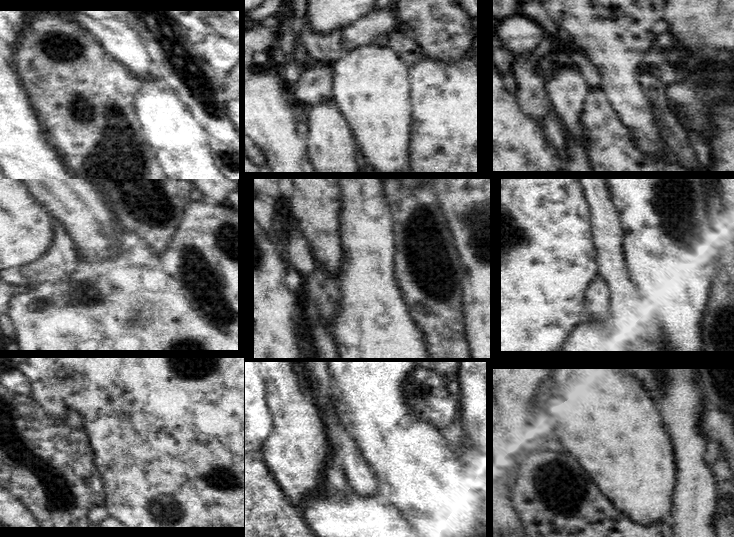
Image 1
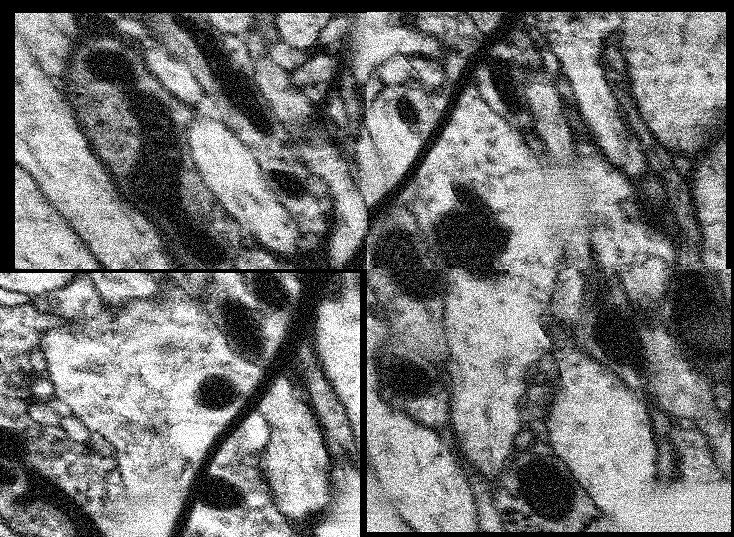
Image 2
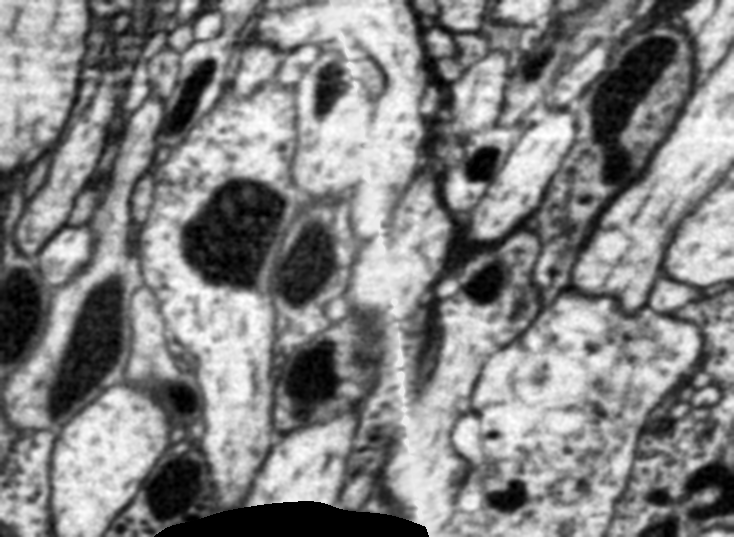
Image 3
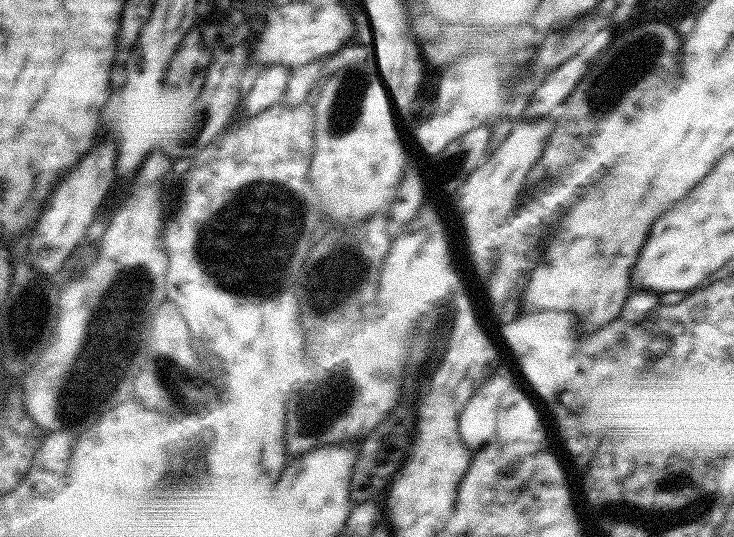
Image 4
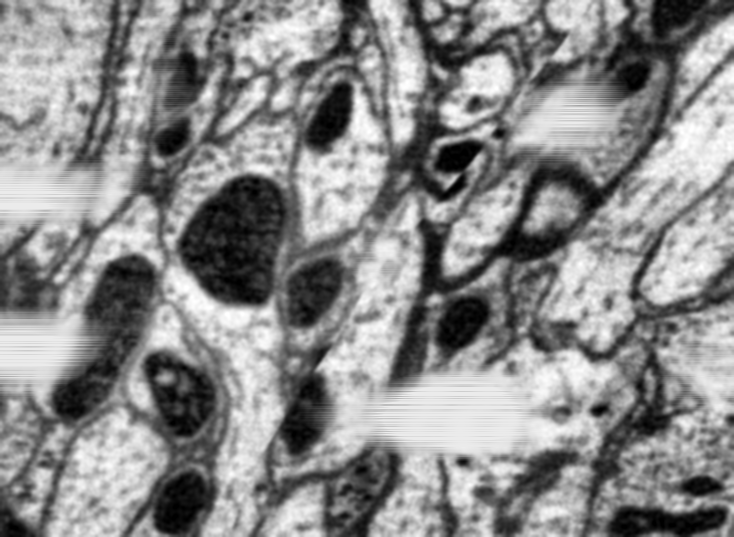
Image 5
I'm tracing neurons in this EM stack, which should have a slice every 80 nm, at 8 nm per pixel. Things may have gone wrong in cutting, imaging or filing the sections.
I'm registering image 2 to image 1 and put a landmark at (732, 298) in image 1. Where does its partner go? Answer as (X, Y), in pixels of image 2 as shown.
(698, 289)

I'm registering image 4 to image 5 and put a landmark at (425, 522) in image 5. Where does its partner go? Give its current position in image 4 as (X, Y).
(442, 505)

